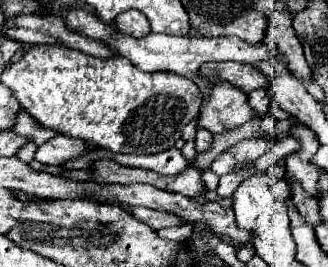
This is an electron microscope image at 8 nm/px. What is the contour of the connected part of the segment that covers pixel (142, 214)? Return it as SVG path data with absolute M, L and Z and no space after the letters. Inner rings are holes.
M132 208L132 214L148 224L152 230L160 230L160 228L168 228L168 226L180 226L180 224L186 224L186 220L182 220L180 216L176 214L170 214L170 212L158 212L158 210L150 210L150 208Z

